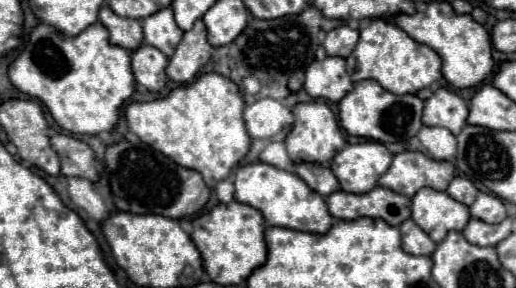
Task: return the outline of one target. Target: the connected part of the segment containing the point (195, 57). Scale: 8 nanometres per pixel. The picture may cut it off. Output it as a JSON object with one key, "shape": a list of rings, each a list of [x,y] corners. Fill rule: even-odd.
{"shape":[[[196,21],[196,25],[184,33],[182,43],[170,63],[166,73],[176,83],[190,83],[196,79],[196,73],[210,61],[214,47],[206,39],[206,25],[204,21]]]}

